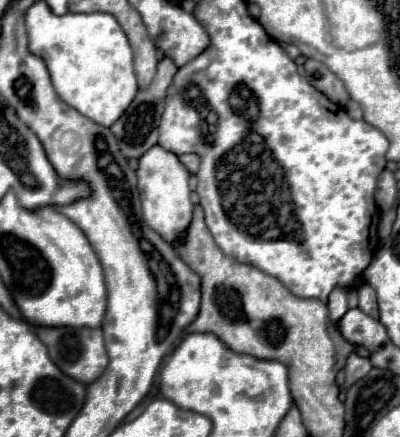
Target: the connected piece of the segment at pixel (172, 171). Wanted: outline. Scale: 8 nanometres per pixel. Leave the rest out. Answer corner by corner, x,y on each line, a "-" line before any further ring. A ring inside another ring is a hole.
155,145
155,149
149,149
139,159
137,179
139,179
139,195
141,195
141,203
143,203
145,223
157,235
161,235
161,239
165,239
169,245
173,245
179,239
185,239
187,227
193,217
193,203
189,199
189,195
191,195
189,173
187,173
187,169
183,169
177,155
167,153
165,149
159,149
159,145

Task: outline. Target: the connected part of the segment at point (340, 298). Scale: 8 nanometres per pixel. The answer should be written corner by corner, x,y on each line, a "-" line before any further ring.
335,289
335,293
331,293
331,297
329,297
327,307
329,307
329,315
335,323
335,317
341,317
349,309
347,307
347,291
345,289

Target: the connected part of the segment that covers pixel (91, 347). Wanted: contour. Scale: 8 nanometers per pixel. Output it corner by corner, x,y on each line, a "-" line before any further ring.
33,327
33,329
37,333
37,337
47,345
55,365
59,365
63,369
63,373
67,373
69,377
75,377
77,381
83,381
89,385
107,367
109,357
107,357
105,345
103,345
103,331
99,327
97,329
89,329
89,327

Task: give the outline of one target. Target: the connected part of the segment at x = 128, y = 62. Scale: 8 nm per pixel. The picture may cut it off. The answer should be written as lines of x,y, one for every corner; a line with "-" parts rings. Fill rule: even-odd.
45,1
33,3
25,13
29,51
41,57
51,75
53,87
67,105
79,109
99,125
111,127
137,93
131,45
109,13
53,15

